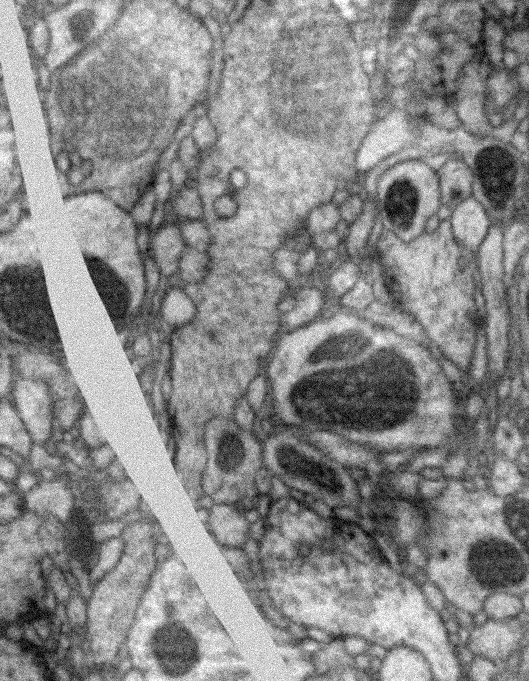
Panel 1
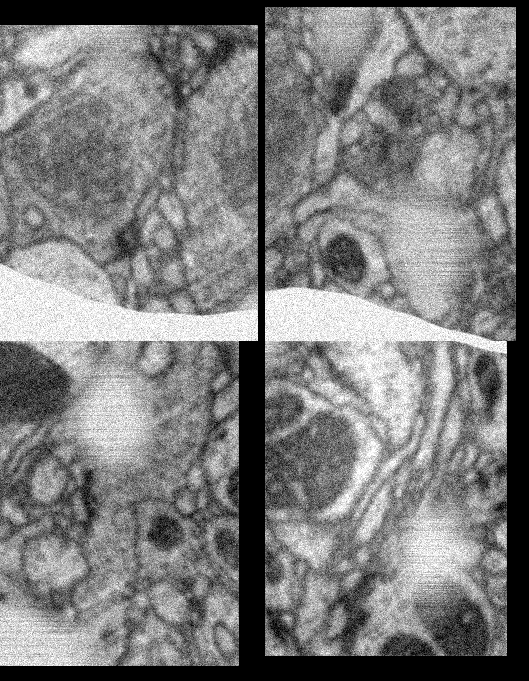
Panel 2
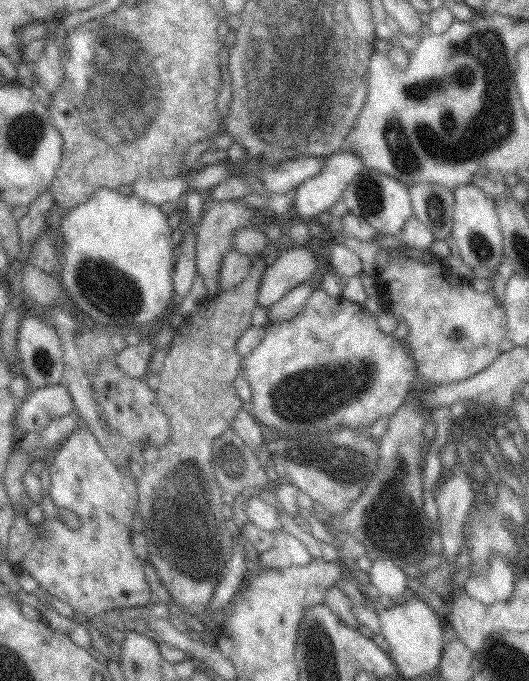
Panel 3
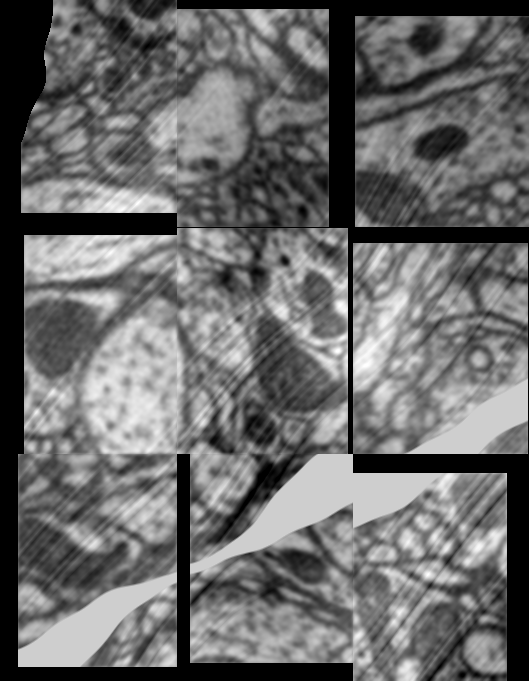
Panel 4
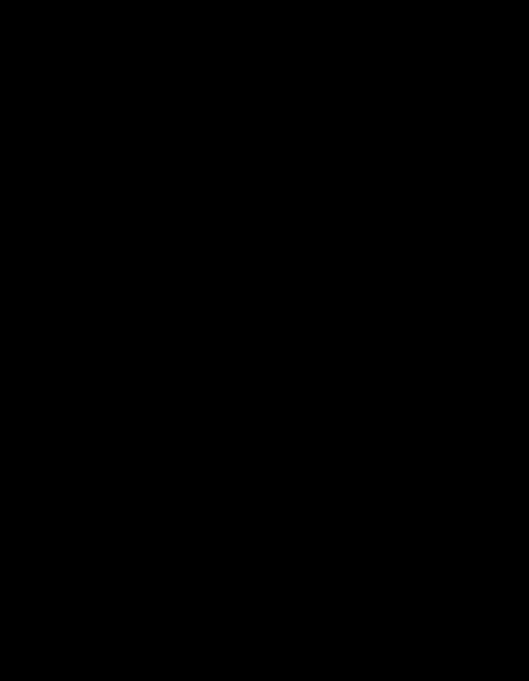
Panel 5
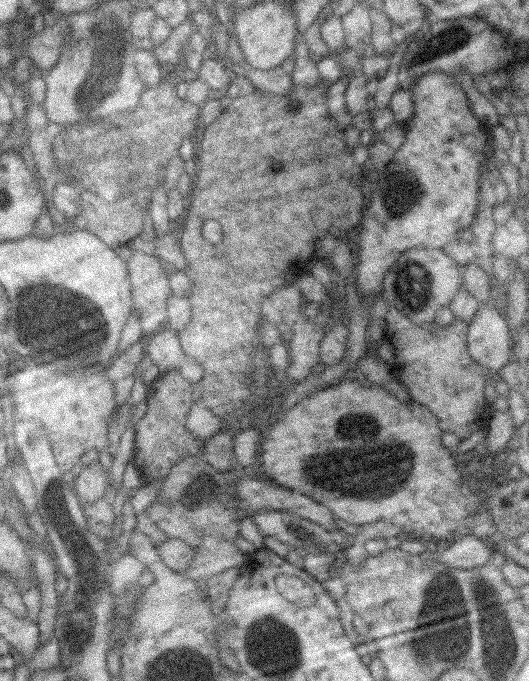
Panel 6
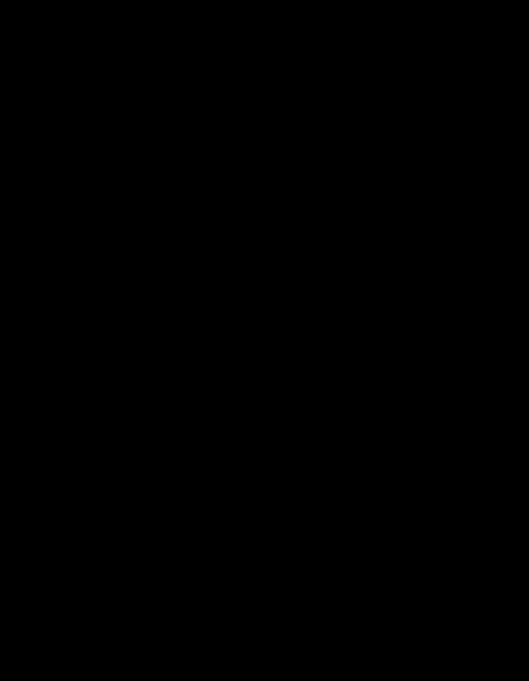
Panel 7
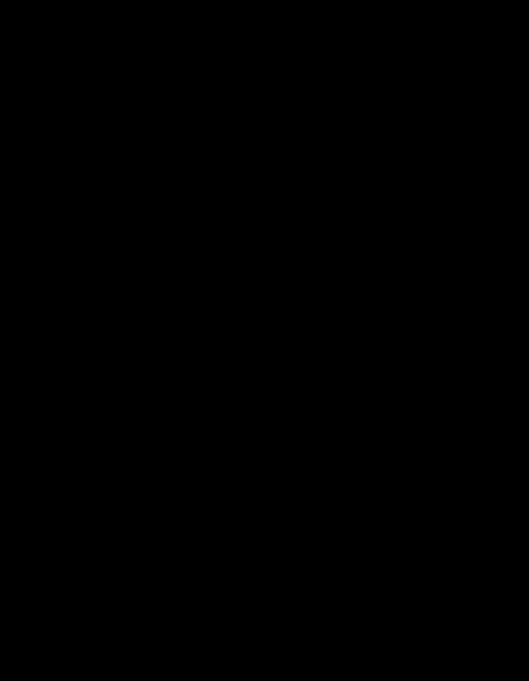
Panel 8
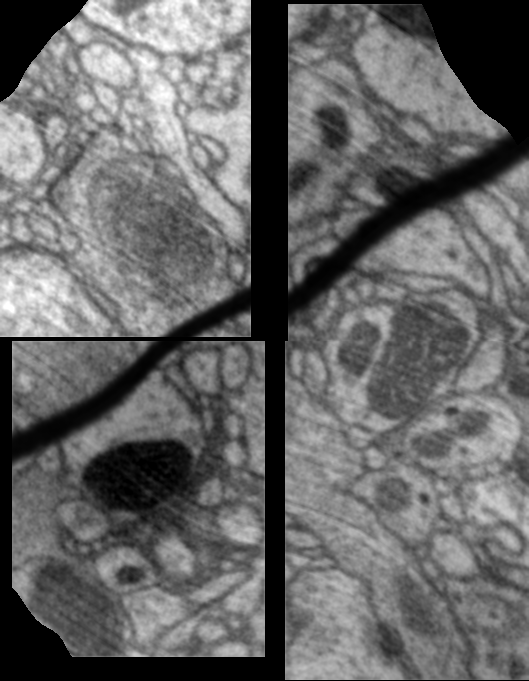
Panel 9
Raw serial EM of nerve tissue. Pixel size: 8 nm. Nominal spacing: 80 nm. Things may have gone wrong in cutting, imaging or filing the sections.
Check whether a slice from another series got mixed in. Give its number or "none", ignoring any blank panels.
4

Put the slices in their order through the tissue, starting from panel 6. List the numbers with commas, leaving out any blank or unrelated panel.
6, 1, 2, 9, 3

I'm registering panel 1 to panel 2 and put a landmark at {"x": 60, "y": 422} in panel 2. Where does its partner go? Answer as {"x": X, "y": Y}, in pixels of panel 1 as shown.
{"x": 138, "y": 340}

